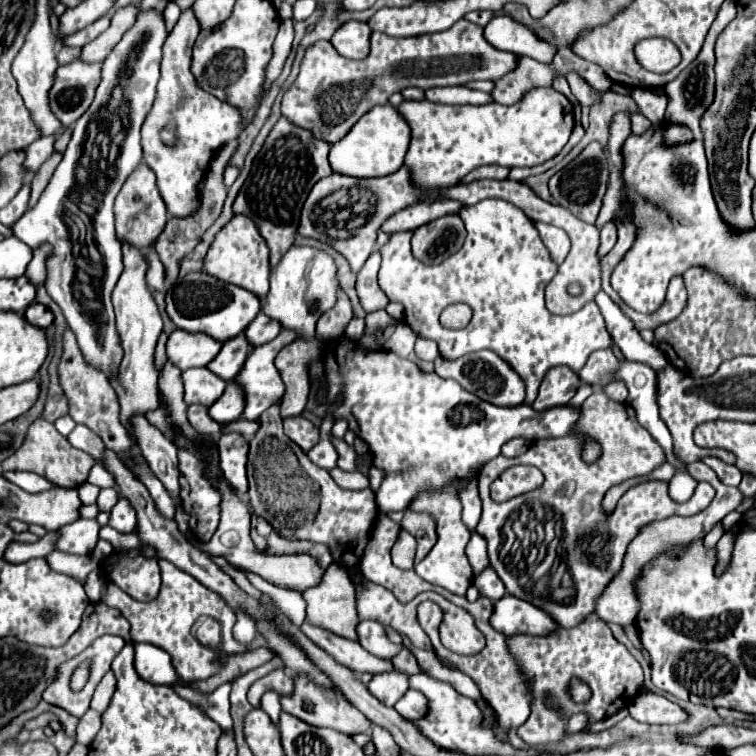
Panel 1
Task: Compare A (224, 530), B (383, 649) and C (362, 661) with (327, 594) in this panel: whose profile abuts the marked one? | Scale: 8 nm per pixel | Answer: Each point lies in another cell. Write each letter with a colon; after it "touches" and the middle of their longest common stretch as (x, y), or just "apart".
A: touches (317, 584)
B: touches (355, 630)
C: touches (330, 630)

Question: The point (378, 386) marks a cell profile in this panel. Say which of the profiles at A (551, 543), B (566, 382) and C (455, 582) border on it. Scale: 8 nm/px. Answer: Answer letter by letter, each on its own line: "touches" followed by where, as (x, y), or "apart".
A: touches (478, 489)
B: touches (546, 407)
C: touches (458, 498)

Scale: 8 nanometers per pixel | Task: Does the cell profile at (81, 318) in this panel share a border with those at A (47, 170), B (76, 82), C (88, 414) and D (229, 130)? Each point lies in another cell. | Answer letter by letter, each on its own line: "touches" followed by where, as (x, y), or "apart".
A: touches (47, 184)
B: touches (94, 95)
C: touches (83, 356)
D: touches (153, 100)

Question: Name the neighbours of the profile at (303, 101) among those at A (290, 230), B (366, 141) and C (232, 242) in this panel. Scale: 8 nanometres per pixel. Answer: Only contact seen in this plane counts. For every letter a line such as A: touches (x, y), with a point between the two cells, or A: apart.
A: touches (306, 130)
B: touches (358, 120)
C: apart

